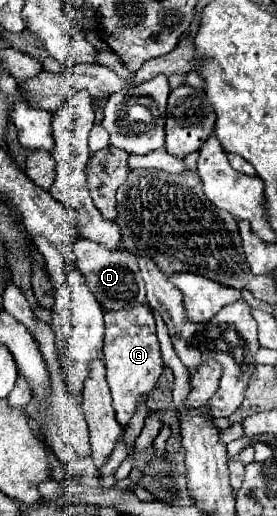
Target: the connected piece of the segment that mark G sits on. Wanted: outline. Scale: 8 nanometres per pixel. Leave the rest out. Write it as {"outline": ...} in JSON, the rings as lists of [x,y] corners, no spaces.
{"outline":[[[135,306],[129,310],[105,312],[105,366],[107,384],[113,398],[117,422],[125,428],[135,416],[135,410],[151,394],[157,378],[163,372],[159,340],[155,334],[155,320],[149,306]]]}

